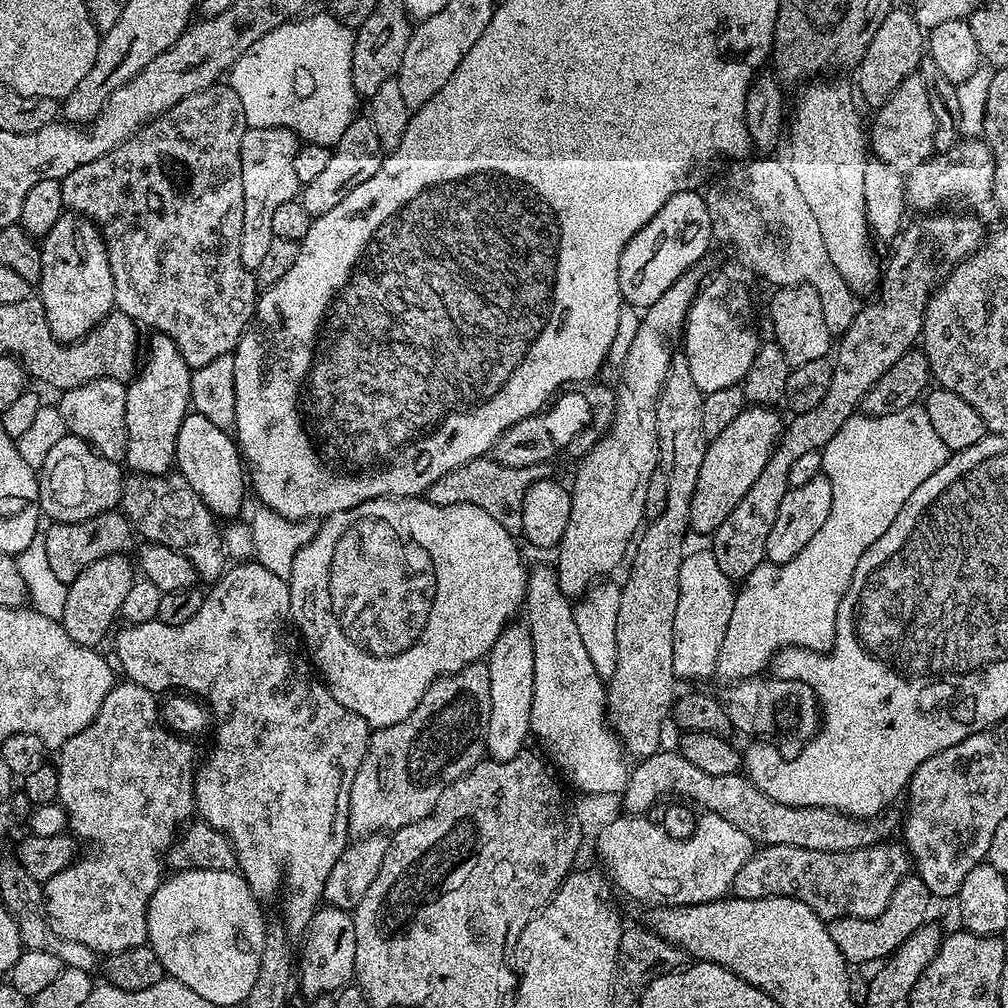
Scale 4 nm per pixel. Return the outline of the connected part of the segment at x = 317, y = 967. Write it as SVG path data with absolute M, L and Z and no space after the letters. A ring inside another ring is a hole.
M321 906L303 929L304 945L298 948L298 992L309 998L327 997L345 987L354 976L354 916L347 908Z

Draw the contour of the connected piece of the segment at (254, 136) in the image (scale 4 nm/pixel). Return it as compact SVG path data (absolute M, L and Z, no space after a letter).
M248 128L242 138L240 157L242 158L242 195L245 205L242 213L242 266L254 270L262 263L274 236L272 221L282 202L297 199L302 191L298 174L294 174L294 158L298 147L296 133L288 128Z

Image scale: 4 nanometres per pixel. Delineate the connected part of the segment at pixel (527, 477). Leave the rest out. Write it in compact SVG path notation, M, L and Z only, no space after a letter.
M481 458L471 460L454 470L450 470L434 486L430 486L426 493L426 499L431 504L442 506L454 506L455 504L473 504L478 510L486 510L502 530L519 537L522 528L522 500L526 495L527 488L536 480L546 476L545 469L537 466L535 468L515 468L514 466L502 466L494 459Z

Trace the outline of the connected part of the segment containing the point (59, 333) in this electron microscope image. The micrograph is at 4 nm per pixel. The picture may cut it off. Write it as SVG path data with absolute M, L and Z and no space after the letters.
M65 211L54 222L54 230L42 238L42 278L38 298L46 310L46 322L62 344L72 344L89 336L104 317L116 308L114 278L110 274L110 258L104 236L91 220Z

